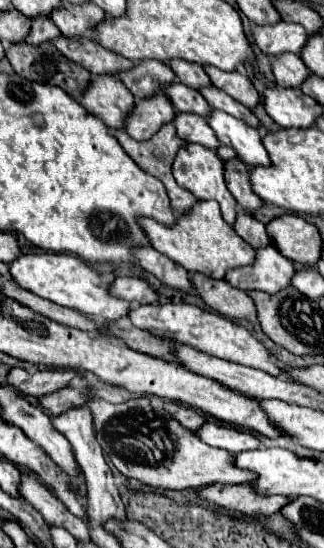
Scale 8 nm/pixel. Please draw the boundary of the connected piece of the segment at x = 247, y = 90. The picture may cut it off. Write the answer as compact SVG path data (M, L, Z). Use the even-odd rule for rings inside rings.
M205 67L205 71L209 73L209 77L217 89L225 91L235 101L243 103L247 109L255 109L259 105L257 89L247 79L247 75L243 75L241 71L227 73L227 71L217 71L217 67Z

